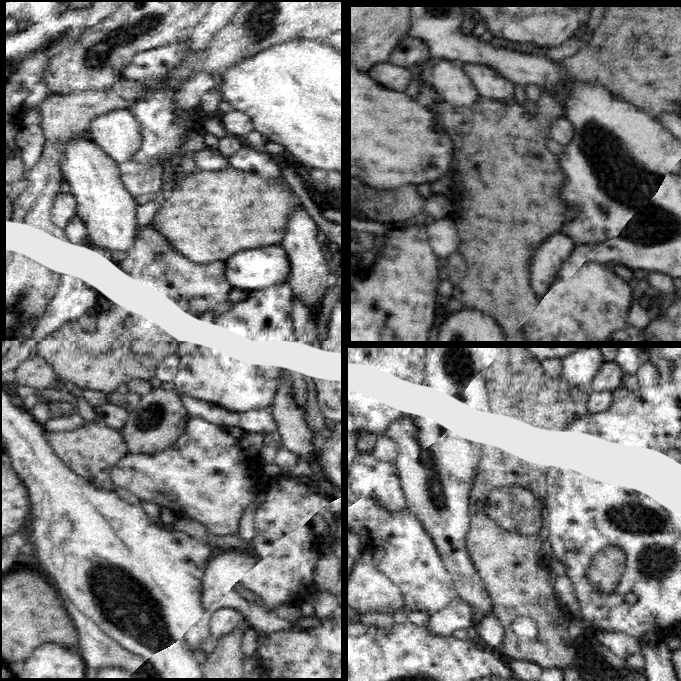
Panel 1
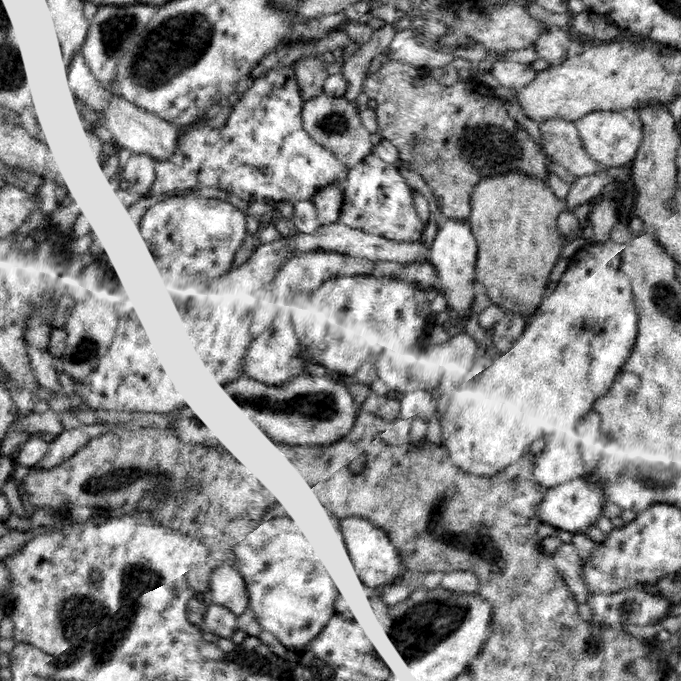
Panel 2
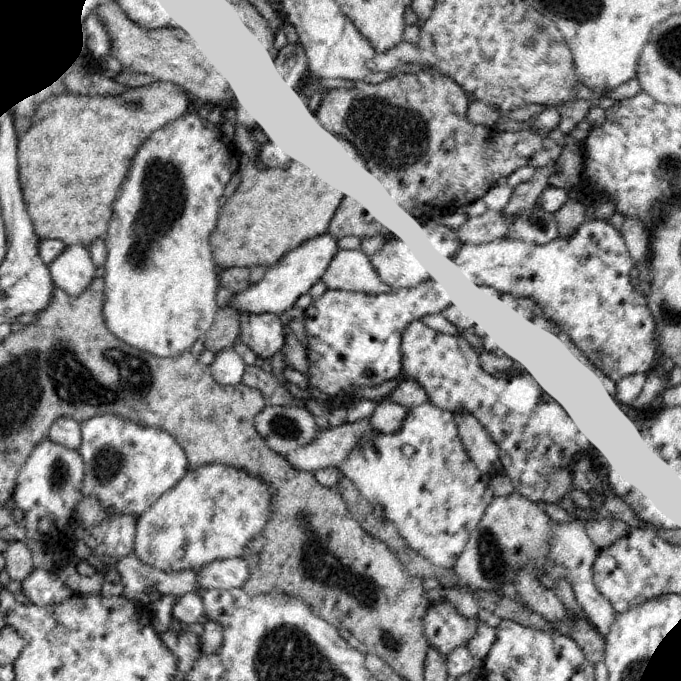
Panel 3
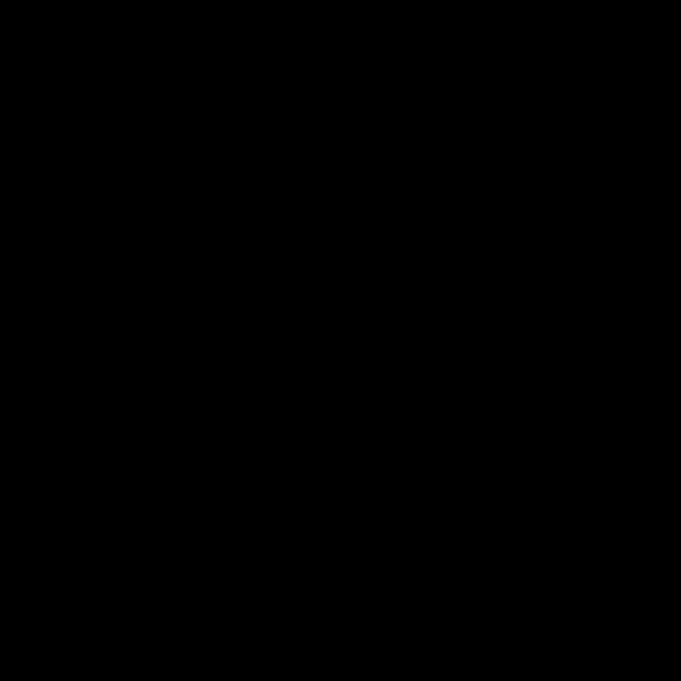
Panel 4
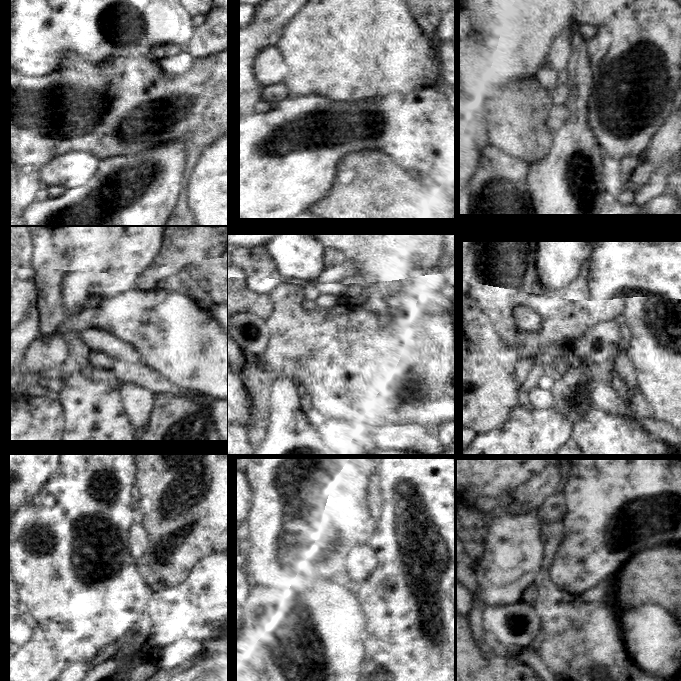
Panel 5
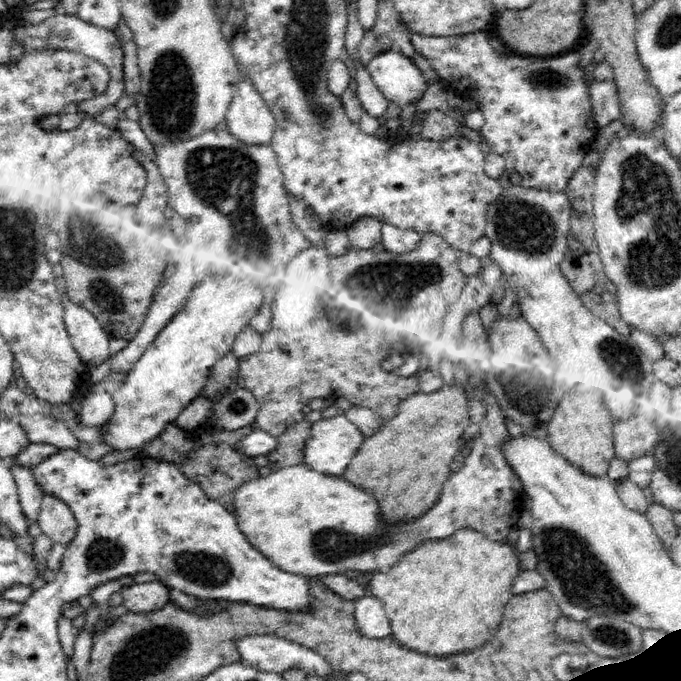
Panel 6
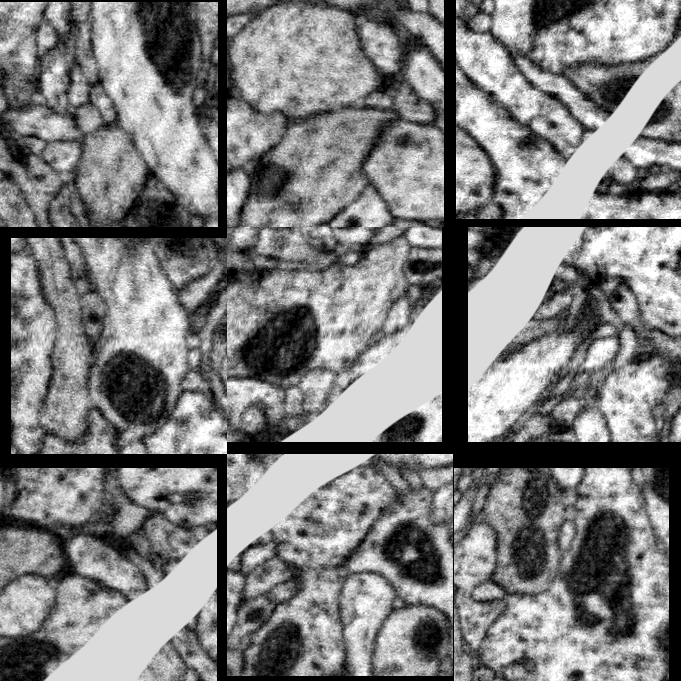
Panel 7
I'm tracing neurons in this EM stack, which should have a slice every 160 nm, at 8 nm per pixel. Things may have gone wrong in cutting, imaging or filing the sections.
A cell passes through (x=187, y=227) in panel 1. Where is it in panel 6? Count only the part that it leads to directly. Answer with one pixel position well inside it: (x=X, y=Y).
(x=404, y=463)

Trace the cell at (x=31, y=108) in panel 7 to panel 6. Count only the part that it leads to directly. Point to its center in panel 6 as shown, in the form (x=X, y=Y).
(x=634, y=436)

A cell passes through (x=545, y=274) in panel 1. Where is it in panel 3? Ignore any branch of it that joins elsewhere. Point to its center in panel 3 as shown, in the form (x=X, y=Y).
(x=128, y=467)

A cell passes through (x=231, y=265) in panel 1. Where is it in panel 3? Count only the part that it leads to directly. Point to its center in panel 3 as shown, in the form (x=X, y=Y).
(x=282, y=285)

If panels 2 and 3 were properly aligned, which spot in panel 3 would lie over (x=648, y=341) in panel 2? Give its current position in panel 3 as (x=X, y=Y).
(x=116, y=144)

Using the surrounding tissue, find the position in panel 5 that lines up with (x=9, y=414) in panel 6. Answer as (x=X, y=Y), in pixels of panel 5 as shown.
(x=38, y=374)

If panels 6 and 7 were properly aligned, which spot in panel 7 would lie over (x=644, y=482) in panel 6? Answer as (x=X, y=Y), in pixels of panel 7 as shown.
(x=76, y=85)

